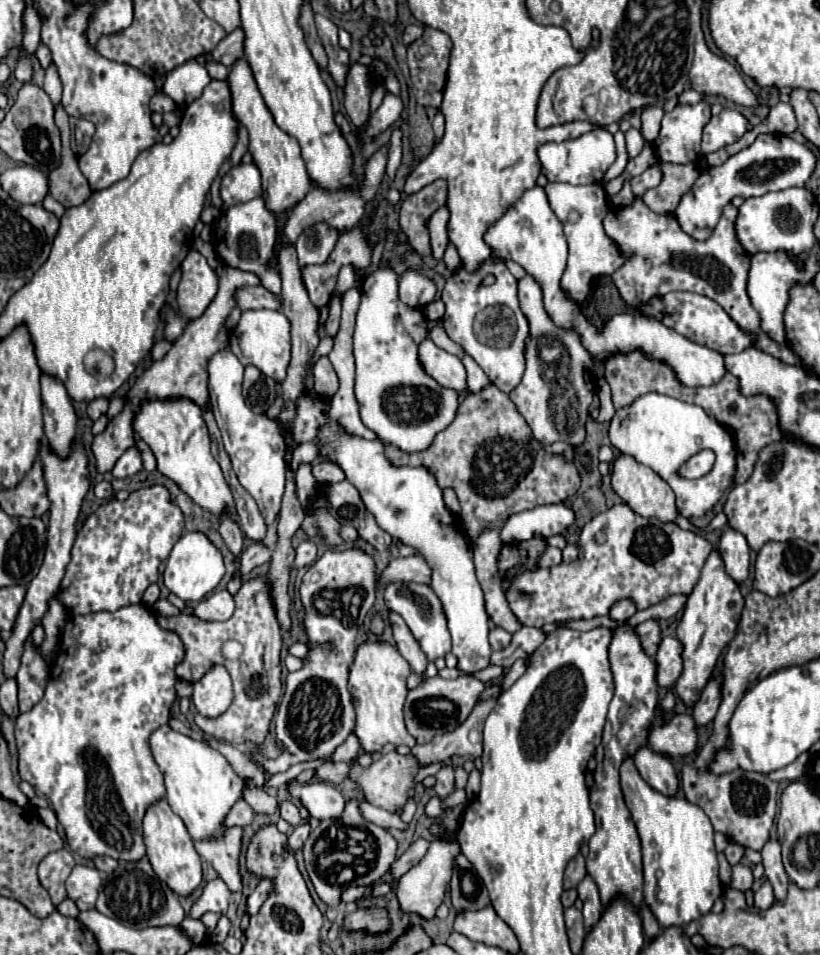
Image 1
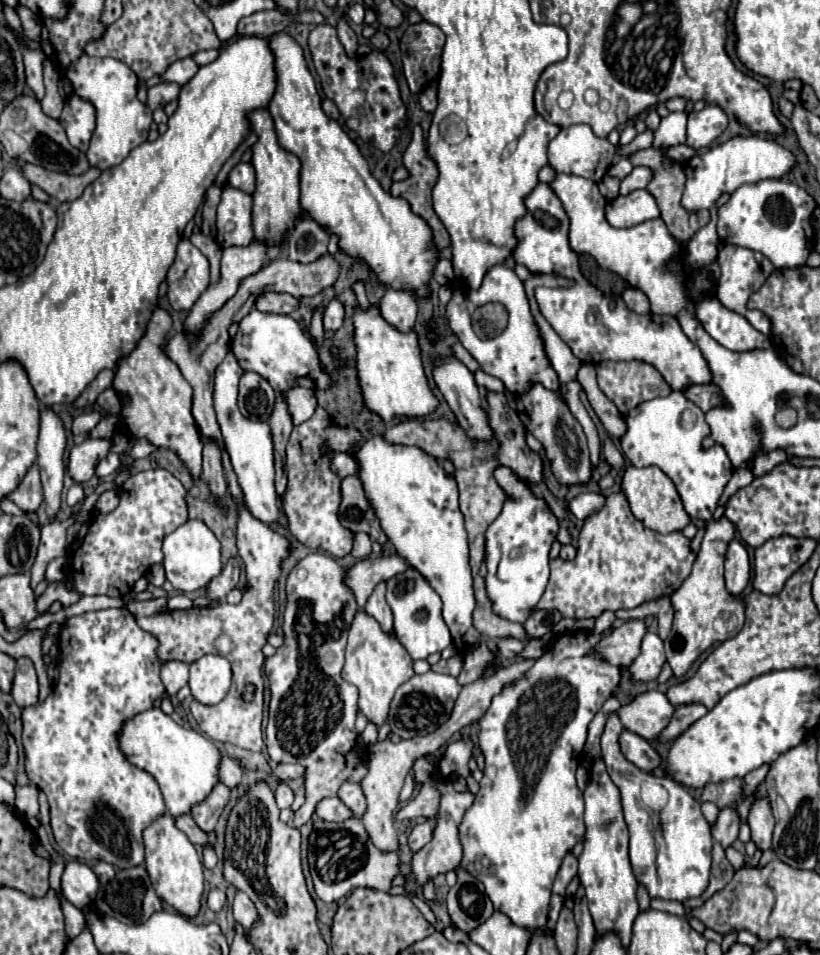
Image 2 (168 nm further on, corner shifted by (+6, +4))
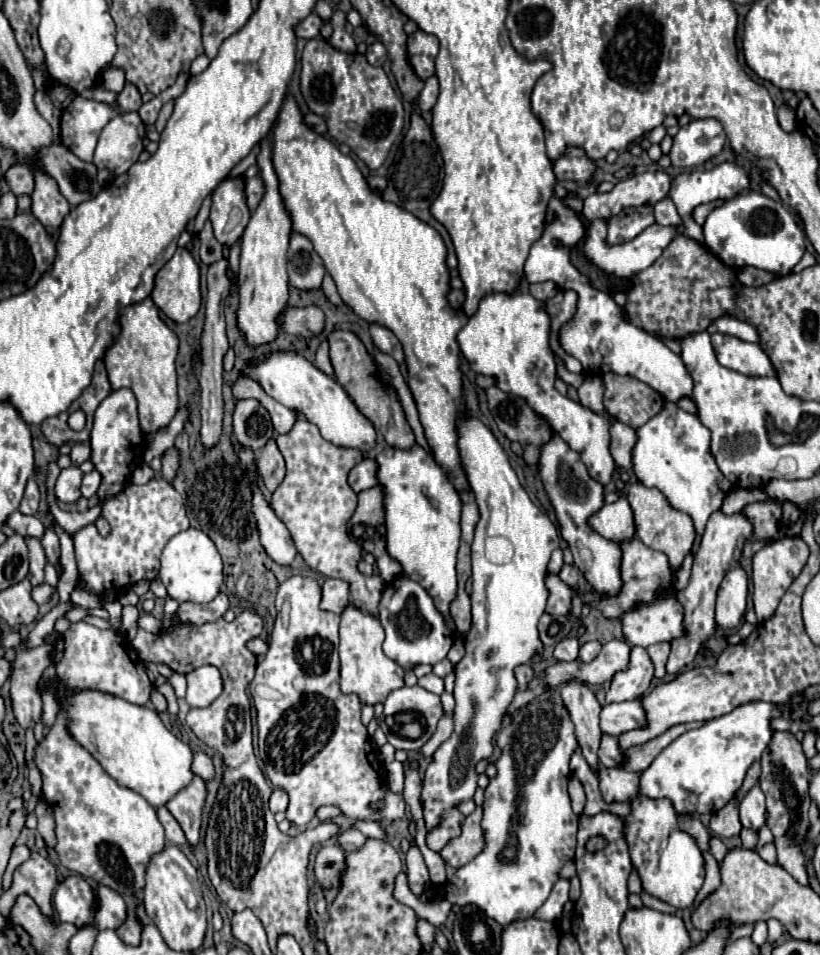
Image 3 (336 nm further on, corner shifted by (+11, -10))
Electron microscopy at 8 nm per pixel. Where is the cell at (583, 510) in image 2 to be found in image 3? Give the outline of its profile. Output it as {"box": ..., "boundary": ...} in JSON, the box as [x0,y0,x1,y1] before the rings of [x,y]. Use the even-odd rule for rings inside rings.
{"box":[587,496,635,542],"boundary":[[[621,496],[613,504],[601,506],[601,510],[597,510],[595,514],[589,516],[589,522],[587,524],[599,536],[603,536],[607,540],[613,540],[613,542],[627,540],[627,536],[633,536],[635,534],[631,506],[629,506],[629,502],[627,502],[625,496]]]}

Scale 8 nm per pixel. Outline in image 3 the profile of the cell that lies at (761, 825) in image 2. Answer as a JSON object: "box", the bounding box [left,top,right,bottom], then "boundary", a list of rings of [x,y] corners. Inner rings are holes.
{"box":[739,786,765,832],"boundary":[[[759,786],[751,788],[751,792],[741,800],[739,820],[743,828],[749,828],[753,832],[759,832],[765,826],[765,796]]]}

